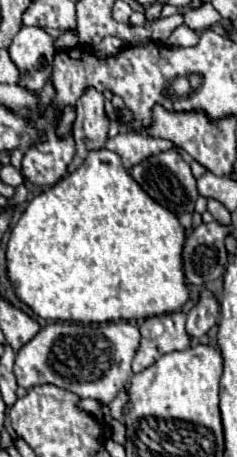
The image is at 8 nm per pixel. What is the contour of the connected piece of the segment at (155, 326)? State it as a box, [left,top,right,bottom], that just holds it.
[133,311,191,371]

